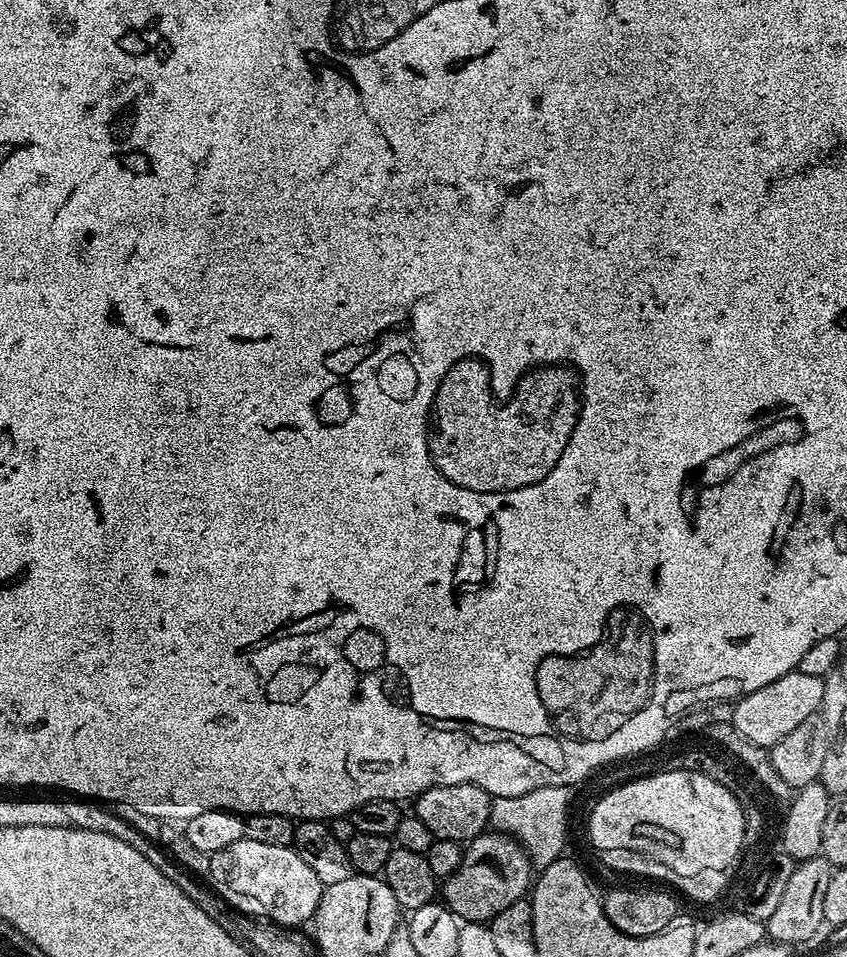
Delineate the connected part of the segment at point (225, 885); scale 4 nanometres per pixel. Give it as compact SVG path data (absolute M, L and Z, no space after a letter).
M246 839L211 853L208 857L208 876L221 893L233 892L236 896L245 896L262 915L273 920L273 925L307 925L325 890L325 885L318 882L314 870L310 870L310 866L306 866L306 862L298 858L295 848L270 846Z

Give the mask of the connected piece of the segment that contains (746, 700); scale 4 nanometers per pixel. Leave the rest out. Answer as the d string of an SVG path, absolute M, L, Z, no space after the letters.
M798 670L782 674L782 678L774 678L774 682L762 686L762 690L754 690L735 701L733 708L736 709L730 715L730 722L745 738L750 738L750 742L770 750L805 718L820 712L825 683L823 676L814 678L811 674L802 674Z

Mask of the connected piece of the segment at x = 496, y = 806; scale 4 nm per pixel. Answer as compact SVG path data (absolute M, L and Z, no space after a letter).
M546 786L530 790L530 794L518 794L518 798L495 797L492 802L491 827L507 834L528 853L533 865L543 870L547 864L561 859L564 839L568 836L568 803L573 789L562 786Z

